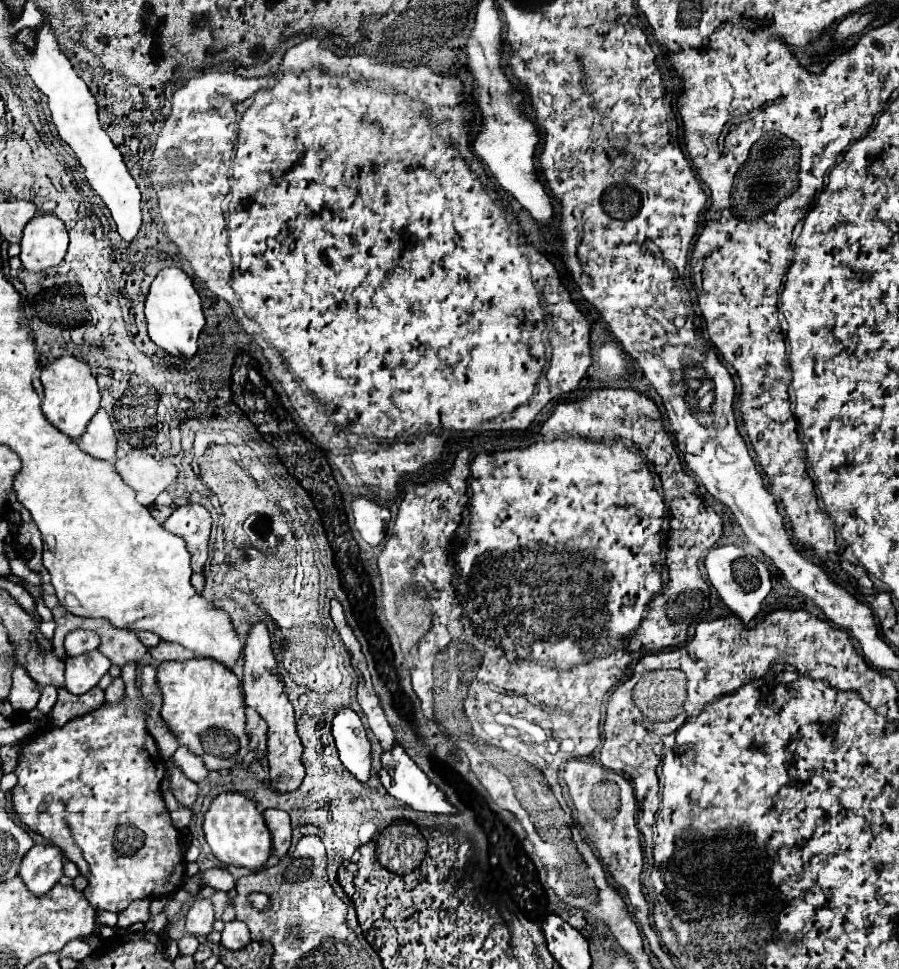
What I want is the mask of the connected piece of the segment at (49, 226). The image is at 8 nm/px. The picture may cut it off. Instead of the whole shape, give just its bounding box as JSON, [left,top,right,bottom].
[22,213,68,271]

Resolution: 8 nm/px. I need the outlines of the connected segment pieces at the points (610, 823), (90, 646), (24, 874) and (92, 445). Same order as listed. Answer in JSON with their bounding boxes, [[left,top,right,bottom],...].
[[564,759,648,921],[64,631,100,655],[20,845,62,895],[78,409,116,461]]

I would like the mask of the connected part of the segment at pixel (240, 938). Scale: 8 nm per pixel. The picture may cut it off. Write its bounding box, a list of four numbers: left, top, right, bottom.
[222,921,250,951]

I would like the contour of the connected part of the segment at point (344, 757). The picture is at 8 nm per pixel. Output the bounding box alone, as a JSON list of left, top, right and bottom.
[332,707,370,783]

